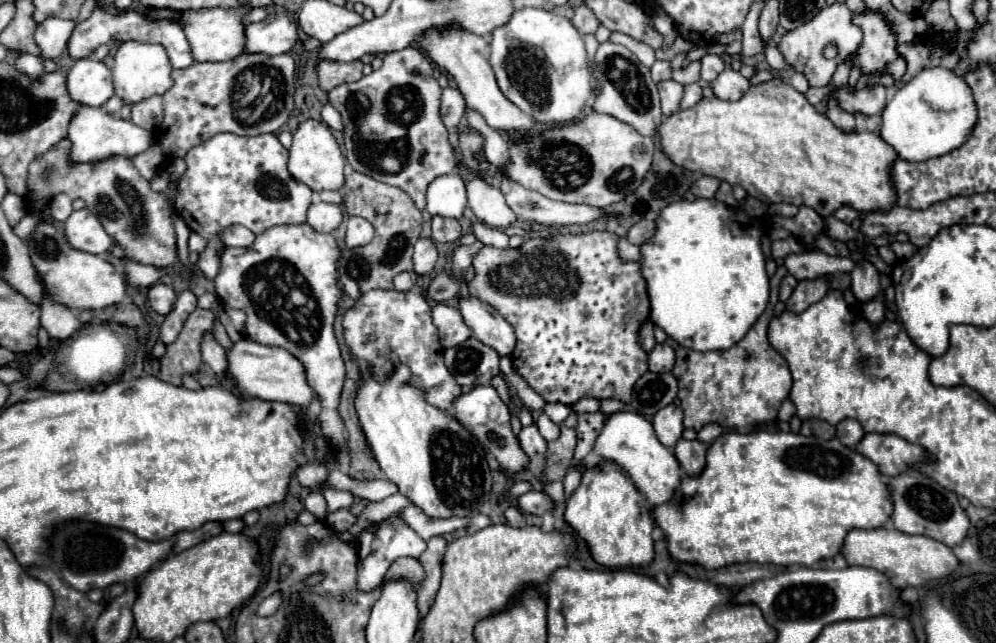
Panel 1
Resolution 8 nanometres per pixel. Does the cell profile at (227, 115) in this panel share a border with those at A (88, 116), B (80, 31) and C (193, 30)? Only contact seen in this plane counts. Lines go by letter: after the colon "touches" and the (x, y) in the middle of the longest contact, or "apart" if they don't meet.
A: touches (148, 149)
B: touches (184, 67)
C: touches (218, 61)

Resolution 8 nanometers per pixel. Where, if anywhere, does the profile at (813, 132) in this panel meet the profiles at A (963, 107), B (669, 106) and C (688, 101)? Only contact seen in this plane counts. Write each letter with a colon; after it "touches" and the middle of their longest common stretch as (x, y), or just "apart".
A: touches (889, 145)
B: touches (671, 114)
C: touches (694, 105)

